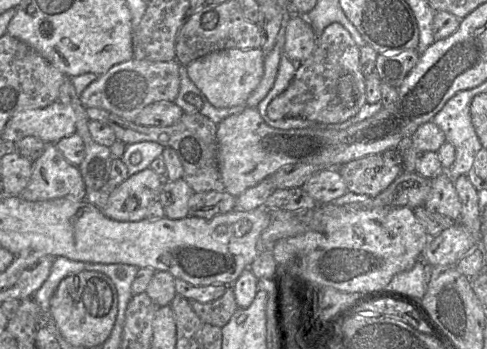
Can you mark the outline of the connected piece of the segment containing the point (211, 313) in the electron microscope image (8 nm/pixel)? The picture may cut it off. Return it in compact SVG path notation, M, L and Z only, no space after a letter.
M228 286L226 292L219 299L210 303L200 303L189 300L189 304L198 317L211 325L224 327L238 309L232 286Z

